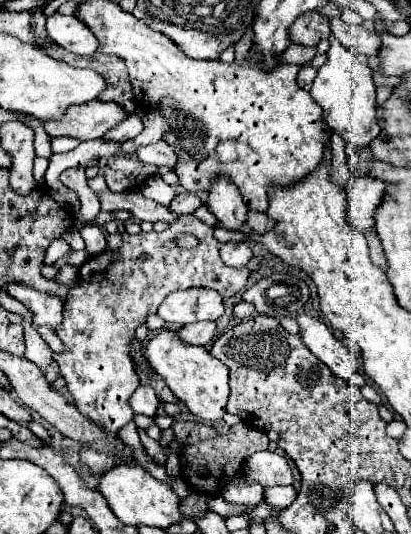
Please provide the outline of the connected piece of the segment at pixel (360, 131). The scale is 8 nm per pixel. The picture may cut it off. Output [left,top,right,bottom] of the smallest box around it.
[311,36,379,148]

